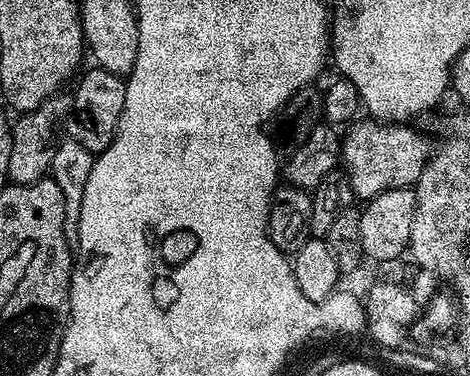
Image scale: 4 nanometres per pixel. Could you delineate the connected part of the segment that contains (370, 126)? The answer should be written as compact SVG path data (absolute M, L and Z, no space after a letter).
M358 120L348 130L350 133L344 134L341 142L339 161L343 166L344 176L349 178L354 198L368 199L388 189L416 186L419 175L423 175L423 167L430 159L431 141L429 145L427 138L420 137L415 130L409 129L413 127L405 123L364 120Z

